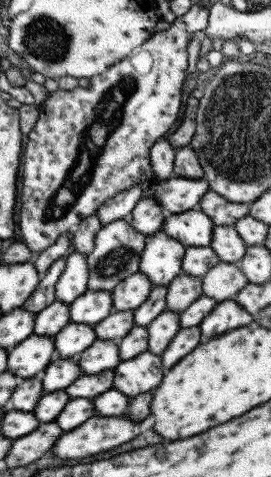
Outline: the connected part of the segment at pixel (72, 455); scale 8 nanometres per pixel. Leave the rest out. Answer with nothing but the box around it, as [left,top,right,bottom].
[51,415,139,459]

